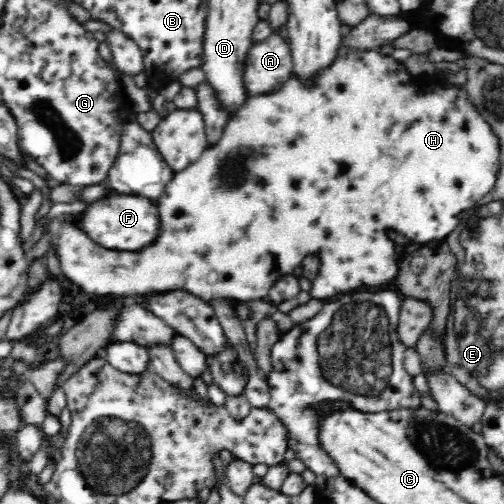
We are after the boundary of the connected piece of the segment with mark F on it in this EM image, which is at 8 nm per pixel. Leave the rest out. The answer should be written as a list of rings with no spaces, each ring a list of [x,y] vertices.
[[[116,193],[116,196],[90,203],[81,213],[79,220],[86,234],[104,248],[116,251],[144,251],[153,246],[160,234],[162,220],[155,202],[142,196],[128,196]]]

